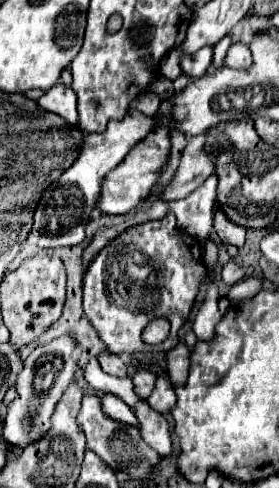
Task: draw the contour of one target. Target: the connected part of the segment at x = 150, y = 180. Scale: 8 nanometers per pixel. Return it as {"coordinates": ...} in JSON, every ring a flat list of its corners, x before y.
{"coordinates":[[170,97,160,101,158,111,162,111,162,123,158,123,158,127,154,127,154,131,146,139,142,139,142,143,134,145,130,149,130,153,126,155,126,159,106,175,104,185,102,185,102,195,98,201,98,209,102,209,102,213,108,213,108,215,130,213,136,209,136,205,144,203,150,197,152,187,156,185,158,177,162,175,164,165,170,159,170,131,172,131,172,127,170,127,170,119,166,119,166,111,170,111]]}

